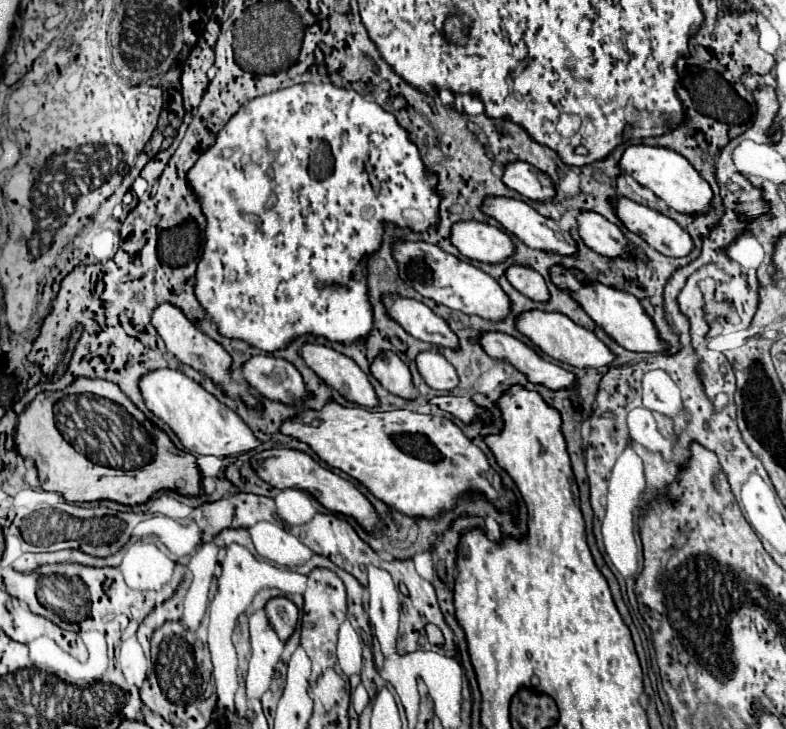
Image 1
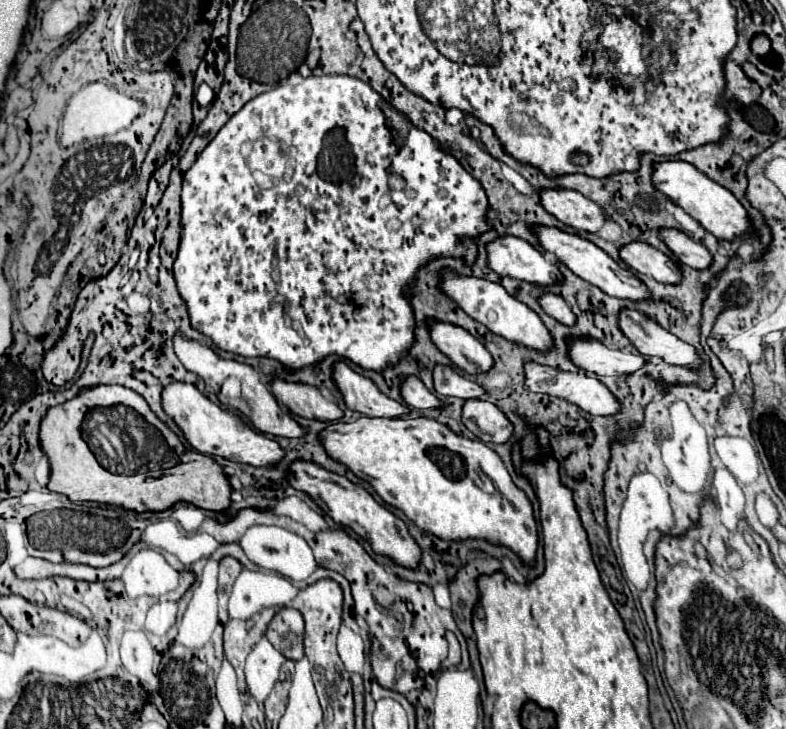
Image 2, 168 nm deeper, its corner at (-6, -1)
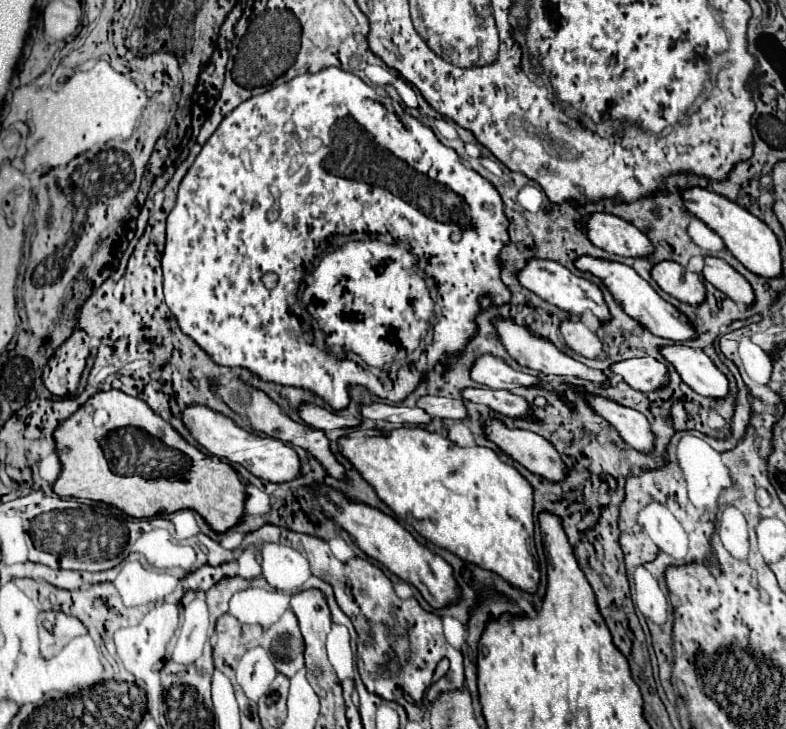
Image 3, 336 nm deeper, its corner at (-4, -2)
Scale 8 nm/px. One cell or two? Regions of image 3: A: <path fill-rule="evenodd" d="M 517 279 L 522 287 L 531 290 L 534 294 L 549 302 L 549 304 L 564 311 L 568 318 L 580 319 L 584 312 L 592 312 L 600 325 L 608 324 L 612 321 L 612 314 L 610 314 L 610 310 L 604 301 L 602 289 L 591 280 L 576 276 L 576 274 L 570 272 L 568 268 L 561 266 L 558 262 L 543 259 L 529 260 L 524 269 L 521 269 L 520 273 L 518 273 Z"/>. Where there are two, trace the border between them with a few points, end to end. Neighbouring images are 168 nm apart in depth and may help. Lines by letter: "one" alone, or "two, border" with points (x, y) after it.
A: one

